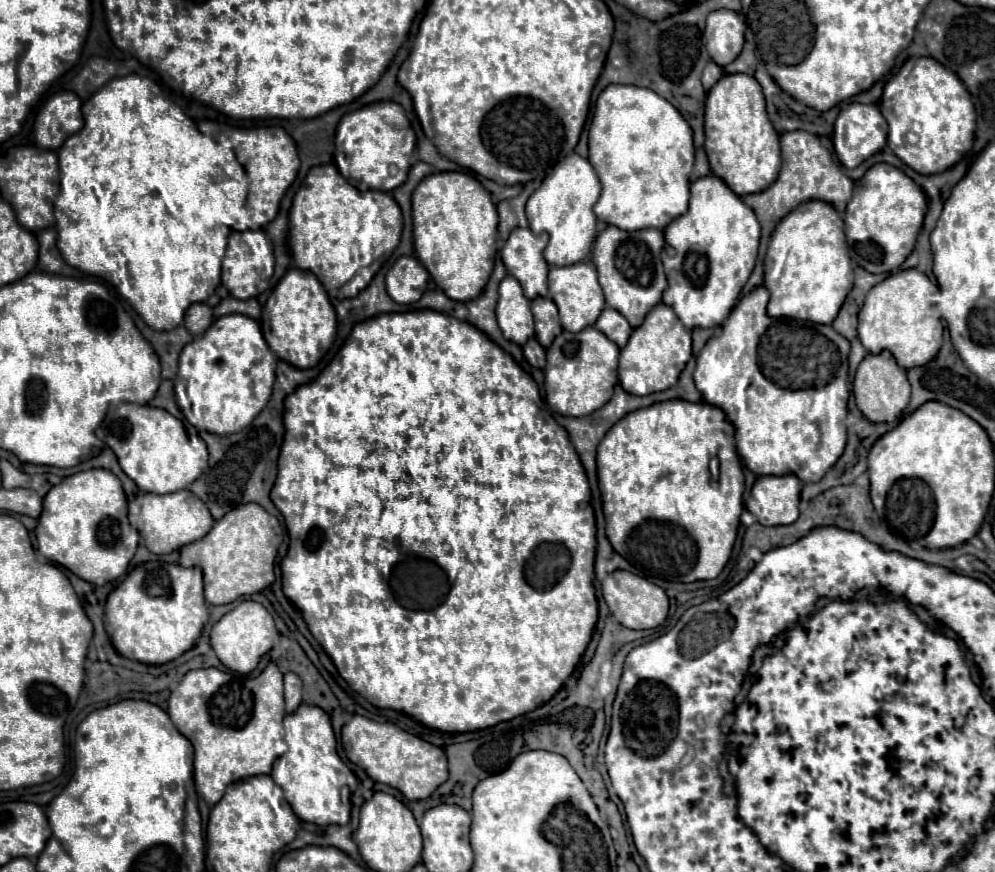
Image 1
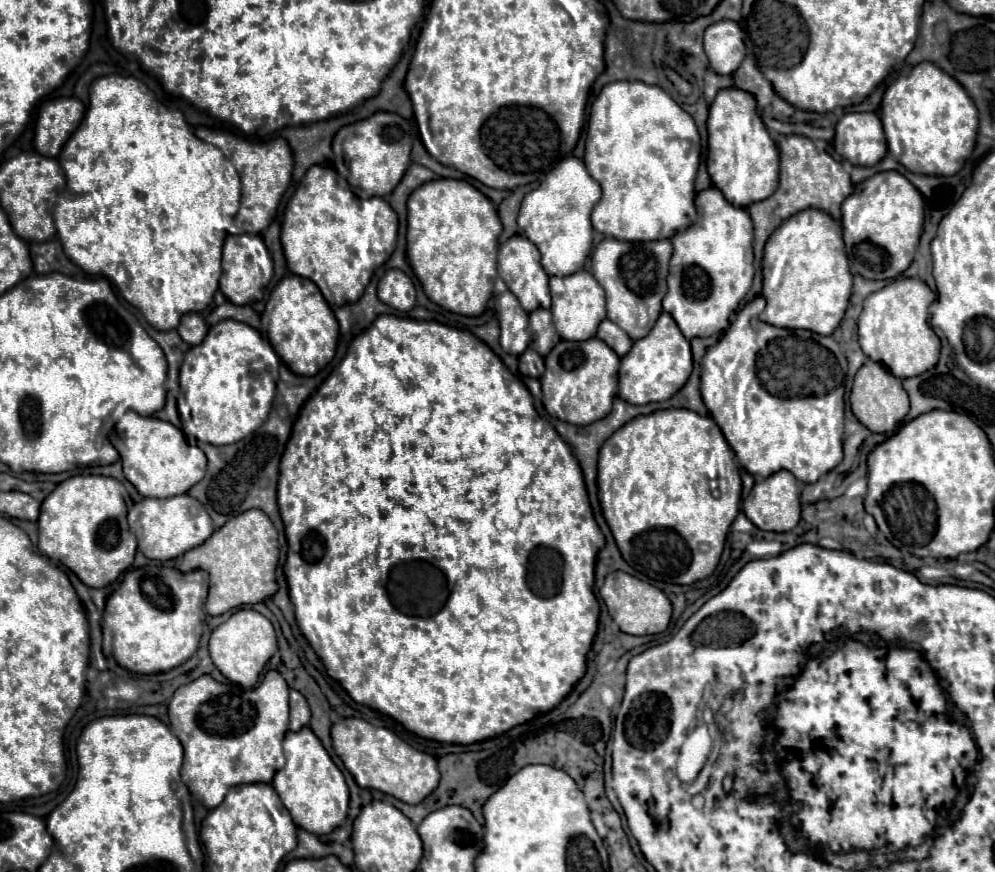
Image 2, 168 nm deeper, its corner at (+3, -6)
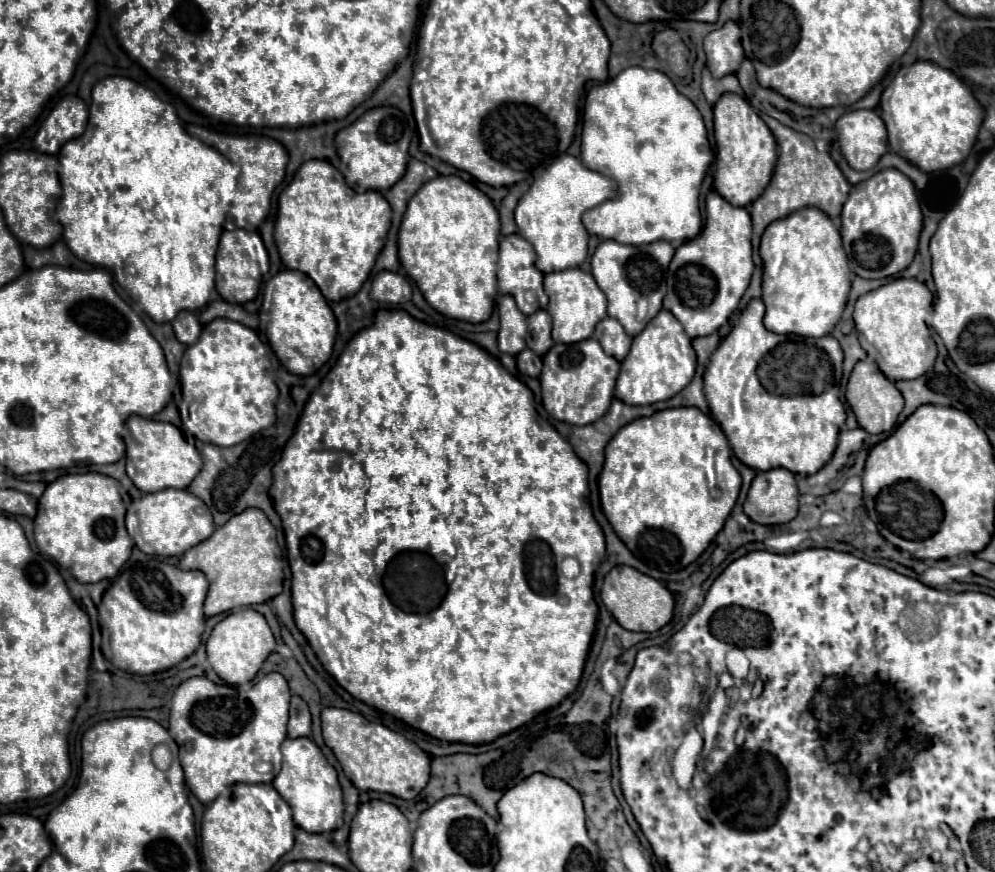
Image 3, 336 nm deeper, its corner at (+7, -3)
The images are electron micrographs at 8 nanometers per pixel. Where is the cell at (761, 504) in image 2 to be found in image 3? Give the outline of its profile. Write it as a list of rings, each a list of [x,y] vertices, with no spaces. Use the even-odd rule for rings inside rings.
[[[789,469],[757,473],[743,505],[751,521],[761,525],[789,523],[799,509],[799,489]]]

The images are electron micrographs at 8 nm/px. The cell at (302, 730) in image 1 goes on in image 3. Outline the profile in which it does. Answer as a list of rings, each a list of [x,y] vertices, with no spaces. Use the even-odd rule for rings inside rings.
[[[307,737],[285,739],[281,745],[283,765],[273,781],[277,793],[291,805],[293,821],[307,833],[329,833],[343,825],[343,795],[337,771],[327,763],[321,749]]]

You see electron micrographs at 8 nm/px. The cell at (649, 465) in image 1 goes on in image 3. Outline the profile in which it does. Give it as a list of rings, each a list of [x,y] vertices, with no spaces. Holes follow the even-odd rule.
[[[695,407],[665,409],[651,417],[635,419],[619,429],[605,449],[605,465],[599,477],[603,513],[637,559],[665,573],[679,571],[707,549],[723,529],[725,519],[737,501],[741,475],[733,467],[731,456],[729,441],[717,421]]]

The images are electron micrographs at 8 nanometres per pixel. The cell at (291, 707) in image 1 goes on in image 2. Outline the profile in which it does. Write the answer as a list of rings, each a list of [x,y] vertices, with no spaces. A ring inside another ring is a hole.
[[[291,690],[291,696],[289,696],[289,708],[291,708],[289,730],[295,732],[295,730],[299,730],[299,728],[303,728],[303,726],[309,724],[311,712],[309,712],[309,706],[307,706],[307,702],[305,702],[305,698],[303,698],[301,692]]]

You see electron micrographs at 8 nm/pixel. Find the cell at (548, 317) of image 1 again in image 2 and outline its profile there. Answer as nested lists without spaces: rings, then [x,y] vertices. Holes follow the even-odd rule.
[[[539,308],[529,314],[529,333],[532,338],[530,347],[537,350],[541,356],[547,356],[547,352],[560,341],[551,318],[551,312],[545,308]]]

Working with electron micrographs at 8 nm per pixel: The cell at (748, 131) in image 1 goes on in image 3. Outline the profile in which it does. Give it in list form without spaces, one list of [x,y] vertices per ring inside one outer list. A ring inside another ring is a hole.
[[[725,93],[713,107],[713,113],[719,163],[715,173],[715,191],[731,205],[745,207],[755,201],[771,181],[777,163],[777,141],[753,107],[735,93]]]

